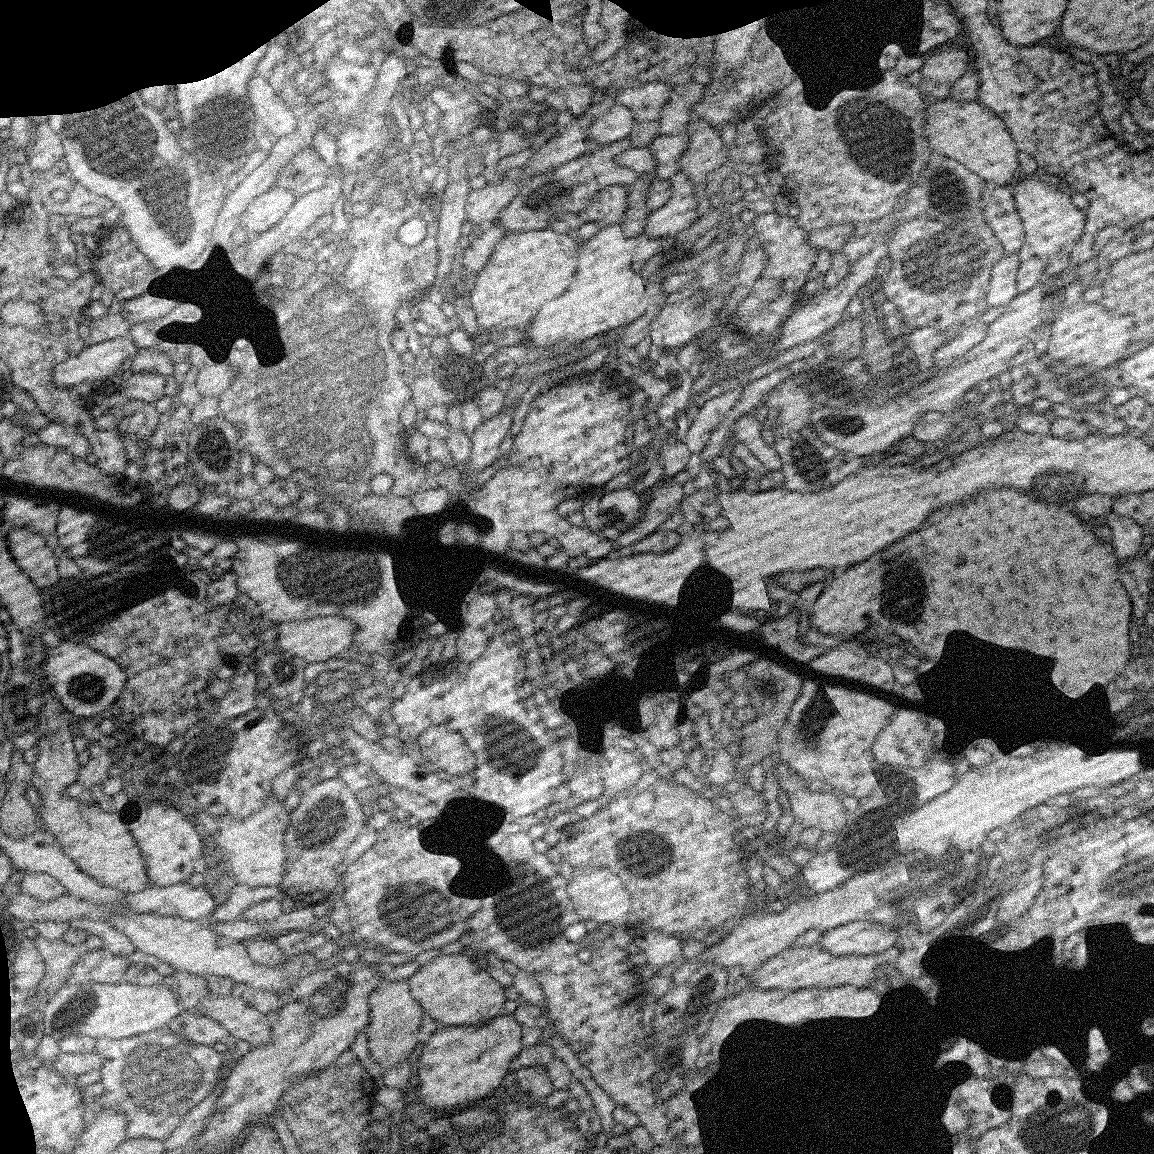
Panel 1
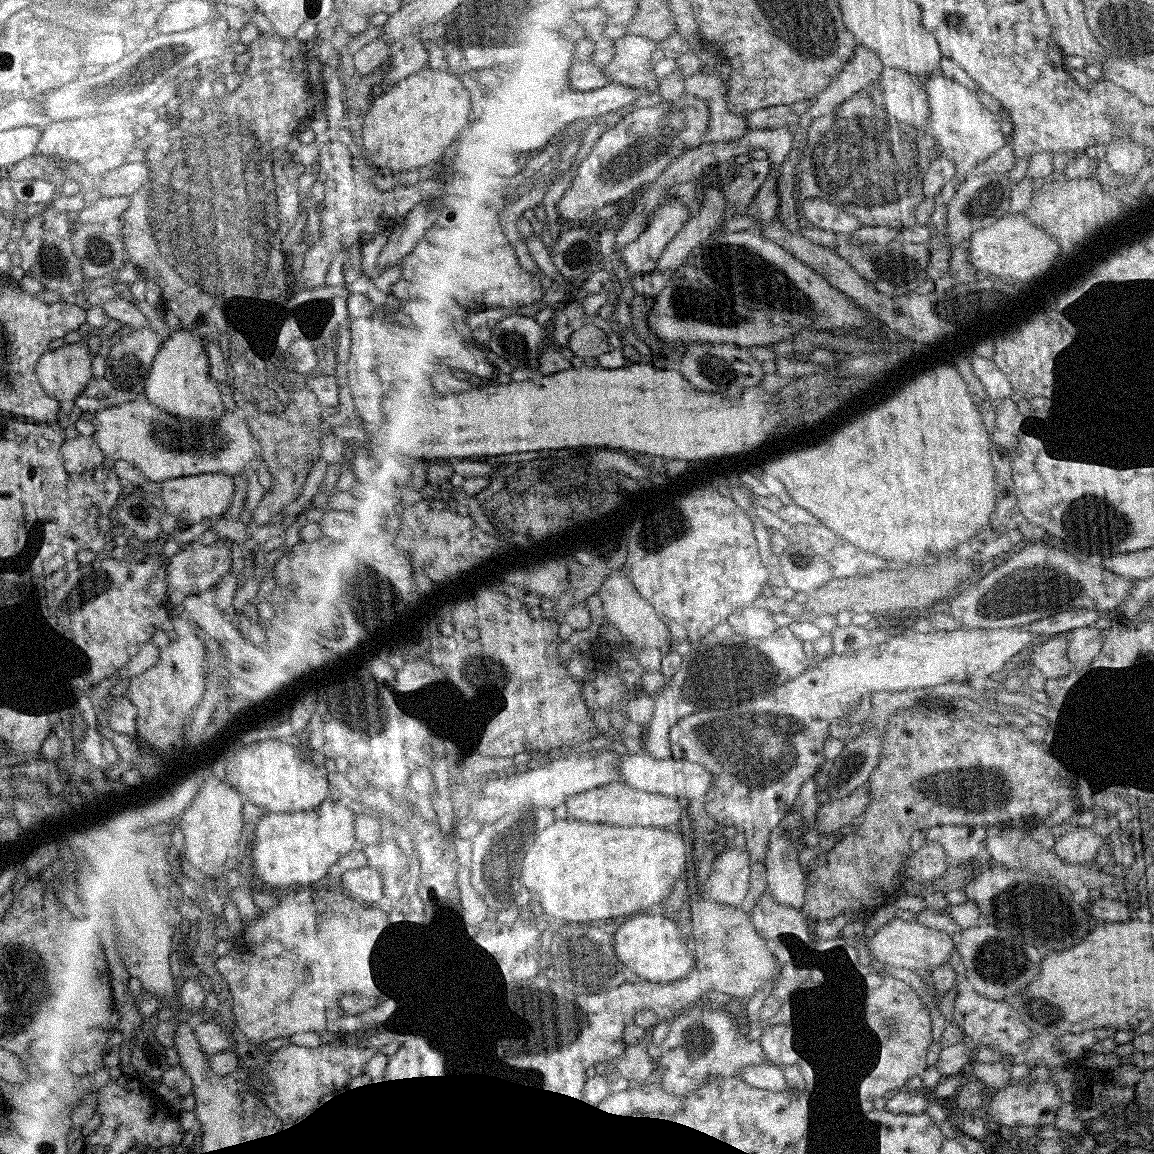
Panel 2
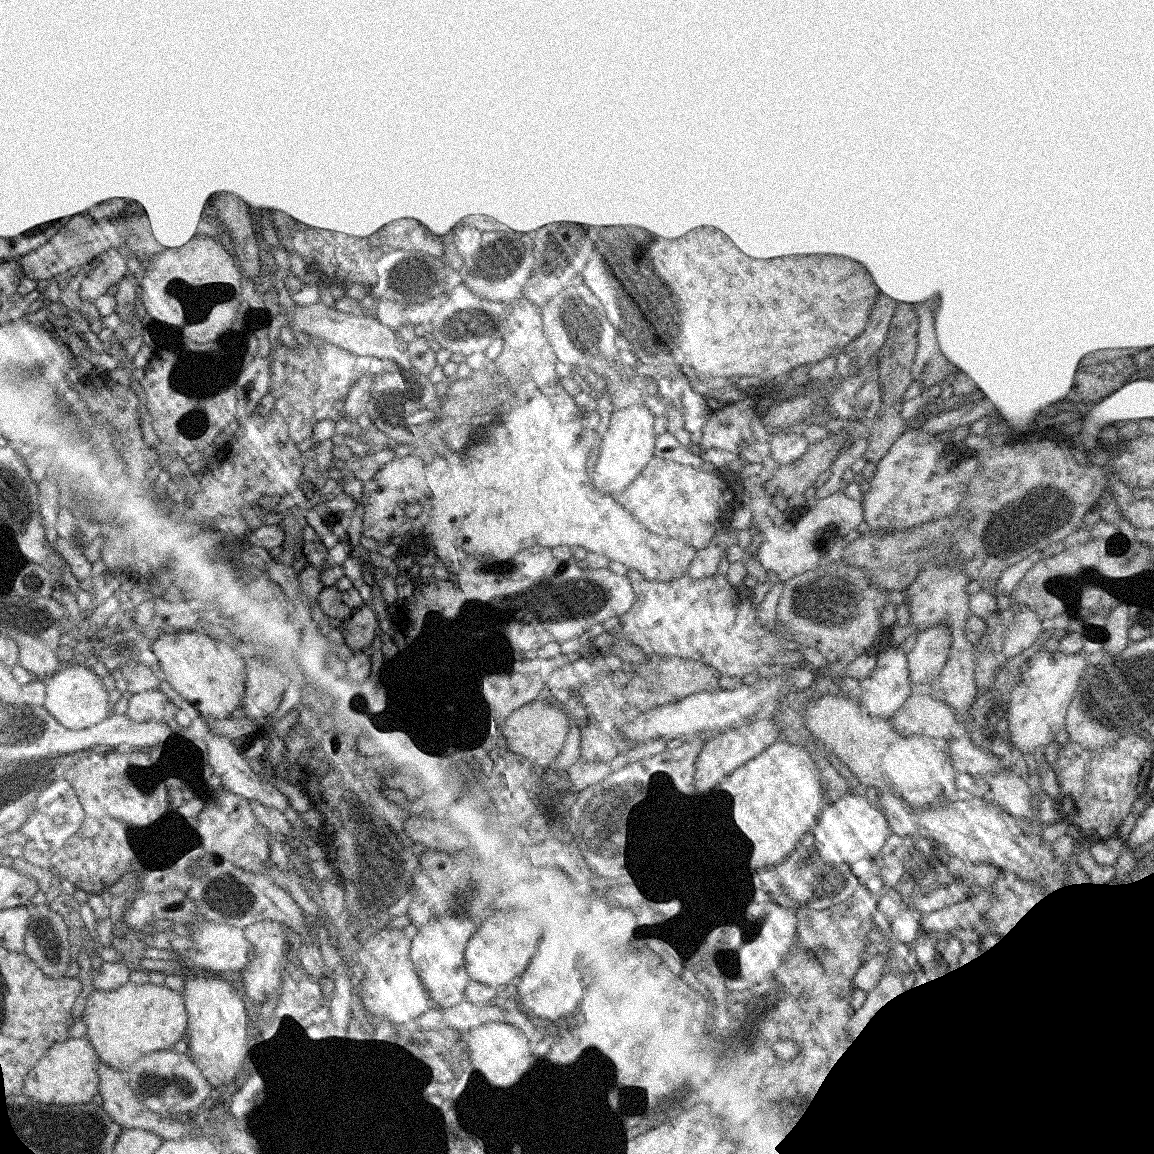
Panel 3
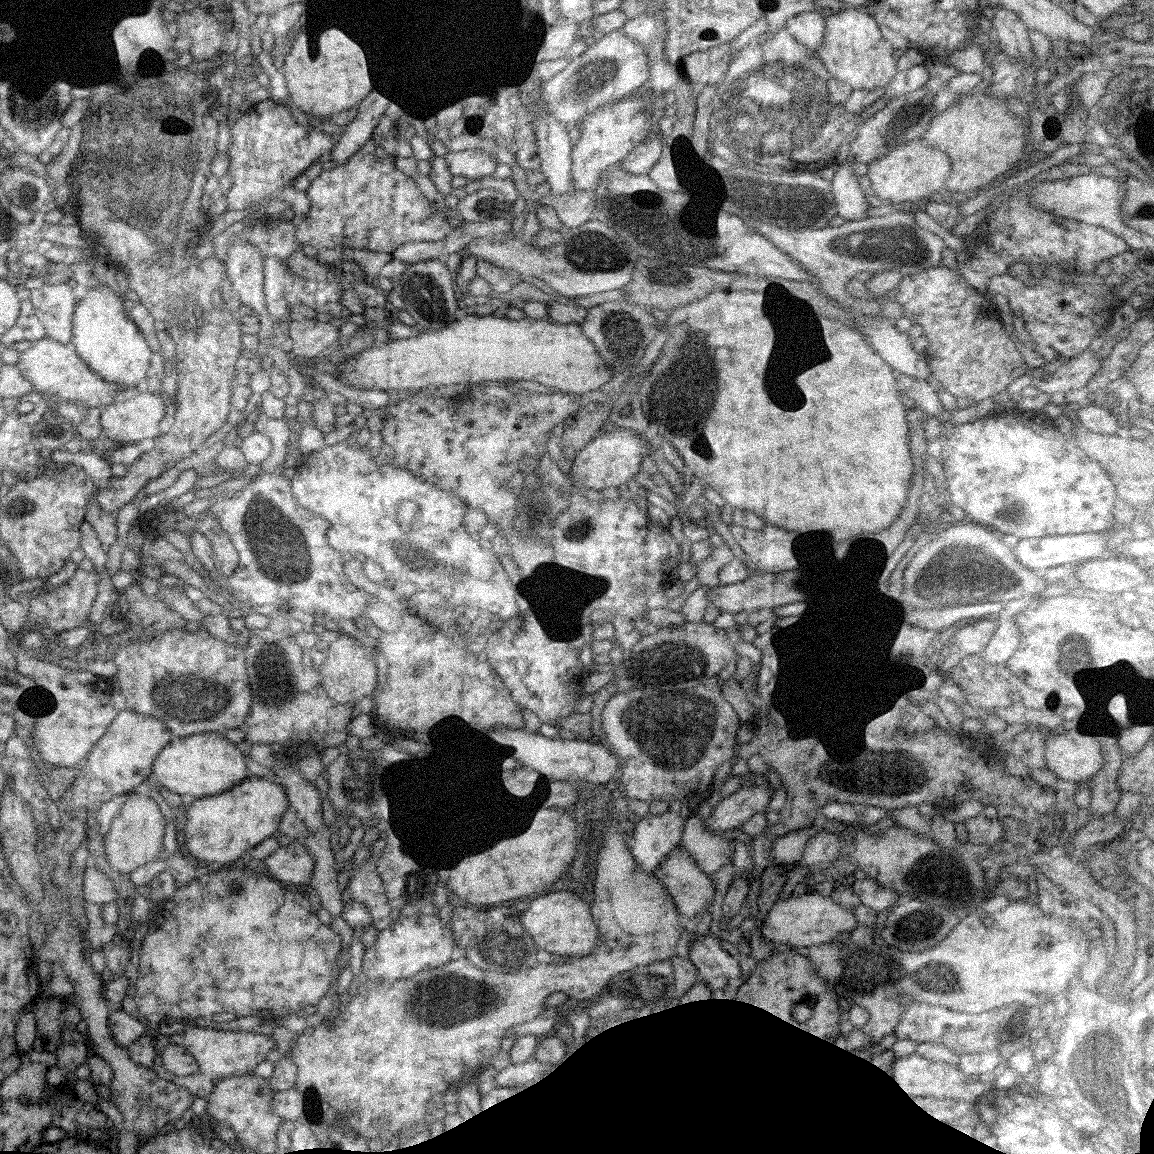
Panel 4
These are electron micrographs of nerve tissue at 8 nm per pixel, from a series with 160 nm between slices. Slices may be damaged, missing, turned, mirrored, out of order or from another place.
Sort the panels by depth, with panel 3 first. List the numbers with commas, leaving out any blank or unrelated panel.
3, 4, 2, 1

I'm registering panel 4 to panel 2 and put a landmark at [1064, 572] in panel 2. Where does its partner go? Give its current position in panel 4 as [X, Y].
[990, 560]

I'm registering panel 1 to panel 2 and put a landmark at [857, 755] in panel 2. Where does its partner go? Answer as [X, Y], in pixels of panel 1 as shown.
[1008, 865]

